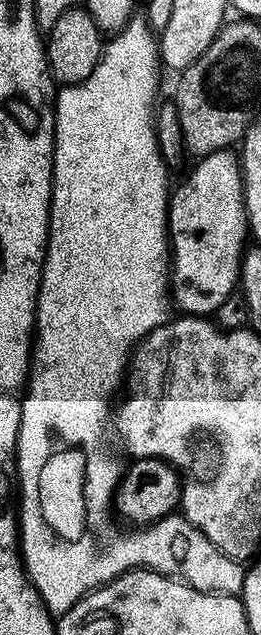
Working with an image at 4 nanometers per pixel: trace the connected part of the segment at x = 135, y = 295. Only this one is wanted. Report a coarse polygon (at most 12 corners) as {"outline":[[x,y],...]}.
{"outline":[[157,38],[55,100],[22,395],[23,569],[61,616],[130,570],[238,595],[178,513],[111,527],[103,450],[168,321]]}

